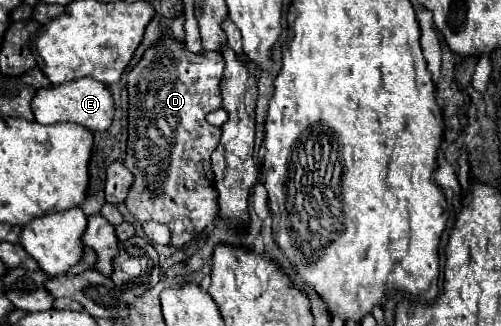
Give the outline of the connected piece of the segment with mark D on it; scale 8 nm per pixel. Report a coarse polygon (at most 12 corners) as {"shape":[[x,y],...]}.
{"shape":[[172,30],[126,76],[140,222],[182,248],[218,214],[220,52]]}

